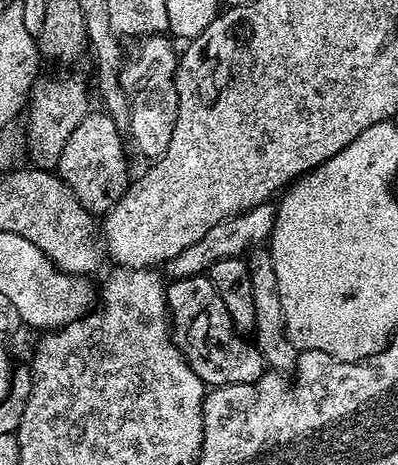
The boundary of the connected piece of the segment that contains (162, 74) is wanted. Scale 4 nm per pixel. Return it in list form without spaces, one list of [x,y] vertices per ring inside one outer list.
[[[165,34],[148,35],[137,44],[134,52],[125,56],[122,70],[120,71],[120,85],[128,97],[128,108],[131,110],[131,125],[128,132],[129,138],[134,138],[134,147],[146,158],[146,161],[158,159],[168,153],[168,145],[172,142],[172,129],[176,129],[176,113],[178,112],[178,98],[174,74],[178,68],[179,52],[174,51],[172,44],[166,40]]]

